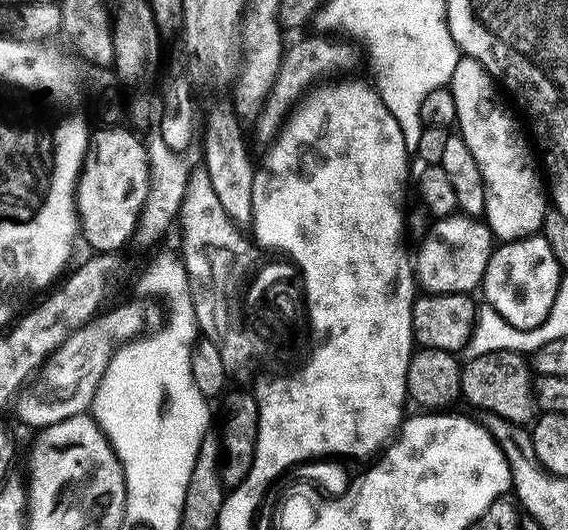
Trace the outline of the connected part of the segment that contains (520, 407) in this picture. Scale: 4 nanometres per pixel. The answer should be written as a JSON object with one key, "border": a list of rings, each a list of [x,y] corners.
{"border":[[[507,349],[467,357],[461,365],[462,400],[476,405],[476,410],[501,415],[510,421],[527,423],[536,416],[537,406],[533,396],[533,373],[524,354],[510,353]]]}

